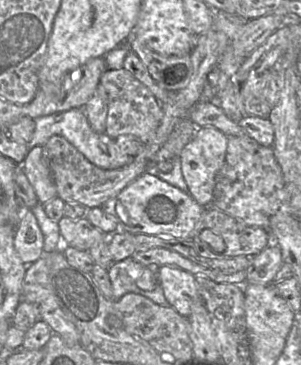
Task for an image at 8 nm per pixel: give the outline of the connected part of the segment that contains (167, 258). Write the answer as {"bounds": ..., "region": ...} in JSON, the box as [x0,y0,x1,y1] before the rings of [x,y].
{"bounds":[131,247,246,285],"region":[[[161,247],[151,248],[145,251],[136,251],[131,258],[146,267],[176,267],[198,278],[212,279],[217,283],[243,285],[246,282],[246,271],[224,275],[218,271],[207,269],[175,251]]]}

